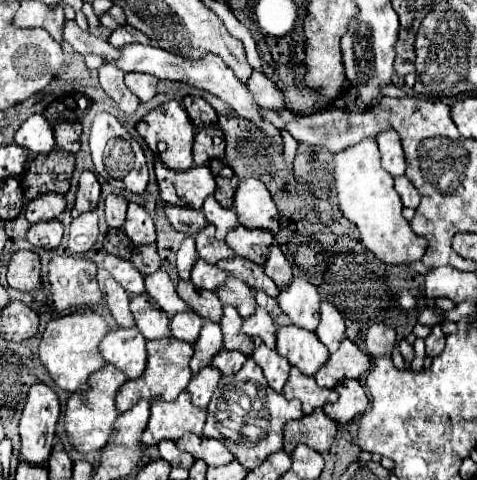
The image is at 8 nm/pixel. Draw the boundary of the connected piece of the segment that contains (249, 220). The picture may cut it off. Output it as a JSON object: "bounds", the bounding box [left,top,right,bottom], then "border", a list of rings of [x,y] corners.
{"bounds":[235,179,279,235],"border":[[[259,179],[239,181],[235,193],[237,219],[247,229],[265,229],[271,235],[279,231],[279,211],[263,183]]]}

